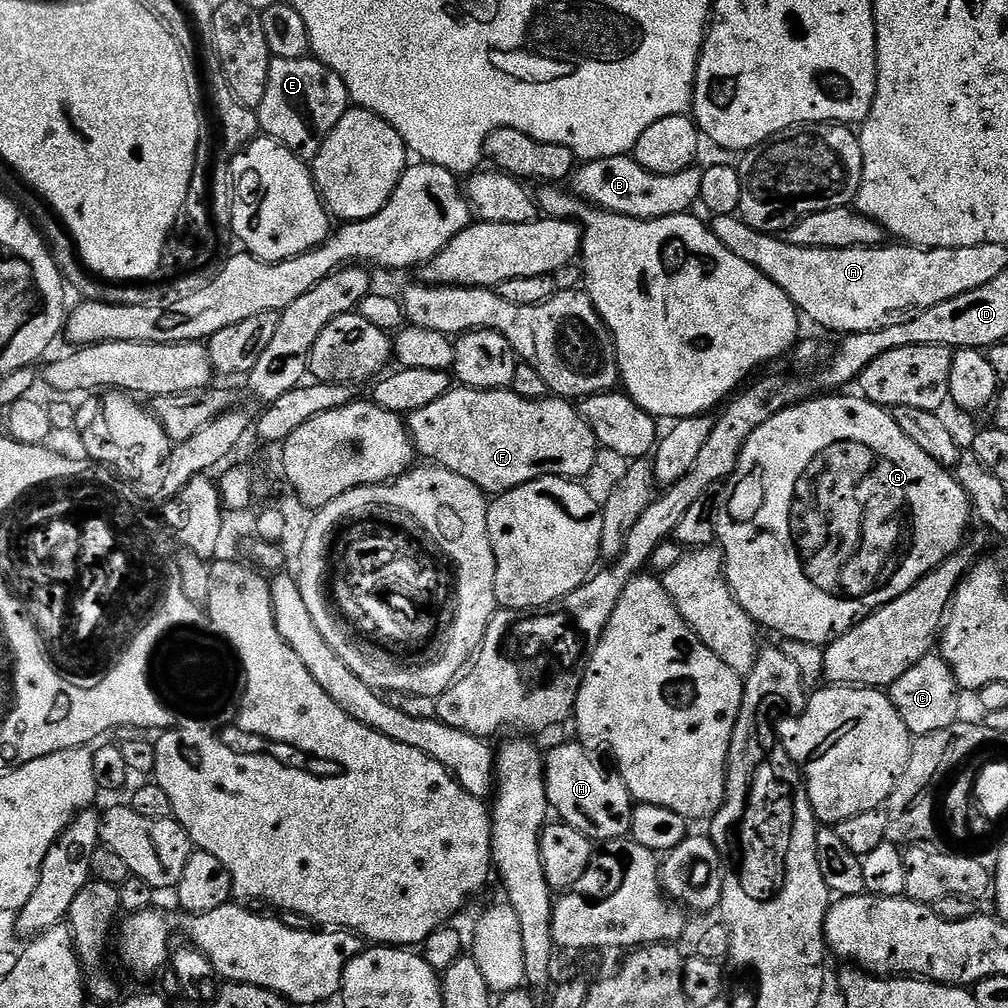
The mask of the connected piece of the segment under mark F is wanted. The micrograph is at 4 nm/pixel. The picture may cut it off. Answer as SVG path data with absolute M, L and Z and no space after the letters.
M467 386L453 387L445 396L438 398L436 402L430 402L428 406L422 406L422 410L411 413L407 417L406 423L412 438L412 442L417 453L420 452L425 456L425 461L438 462L439 467L448 468L452 472L462 474L462 478L470 478L470 482L474 482L486 494L499 494L507 492L509 488L516 488L519 484L524 484L527 480L531 480L533 476L541 474L551 474L554 476L566 476L569 478L580 478L583 472L593 471L596 463L596 454L598 445L596 443L596 435L594 430L590 430L590 426L584 421L580 414L580 409L575 403L569 402L564 398L539 398L536 400L528 400L525 396L520 396L515 390L508 388L469 388Z

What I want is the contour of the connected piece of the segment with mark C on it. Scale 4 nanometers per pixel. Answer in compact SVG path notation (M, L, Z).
M939 654L921 656L890 684L892 705L898 710L902 722L906 722L913 737L942 730L957 719L956 692L958 693L958 685L952 668Z

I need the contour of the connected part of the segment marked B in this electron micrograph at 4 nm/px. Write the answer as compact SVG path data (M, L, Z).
M631 155L615 156L614 158L590 160L583 166L577 167L570 180L570 188L575 195L605 212L617 212L619 216L632 216L635 220L657 220L663 216L679 216L687 213L691 209L688 207L699 201L703 173L703 167L693 166L676 174L663 176L647 172Z

